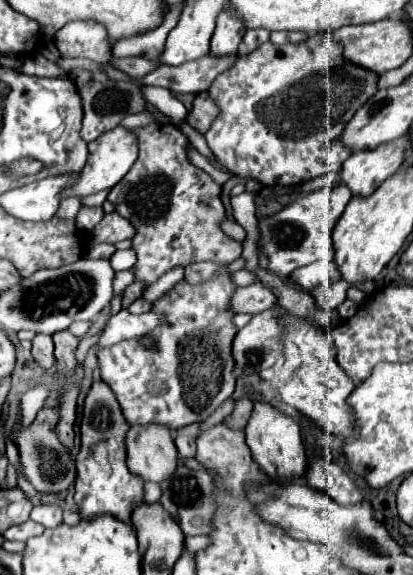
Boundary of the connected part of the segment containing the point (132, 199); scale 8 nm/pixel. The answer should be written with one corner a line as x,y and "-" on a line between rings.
150,124
146,128
134,130
140,138
140,154
130,172
112,188
108,200
116,204
116,212
132,220
138,228
134,240
134,250
138,254
136,278
146,284
156,282
164,272
176,266
188,266
202,260
212,260
218,264
230,264
242,256
242,244
222,232
222,222
226,220
226,208
220,200
222,186
216,184
204,170
196,168
188,158
188,136
182,134
172,124

